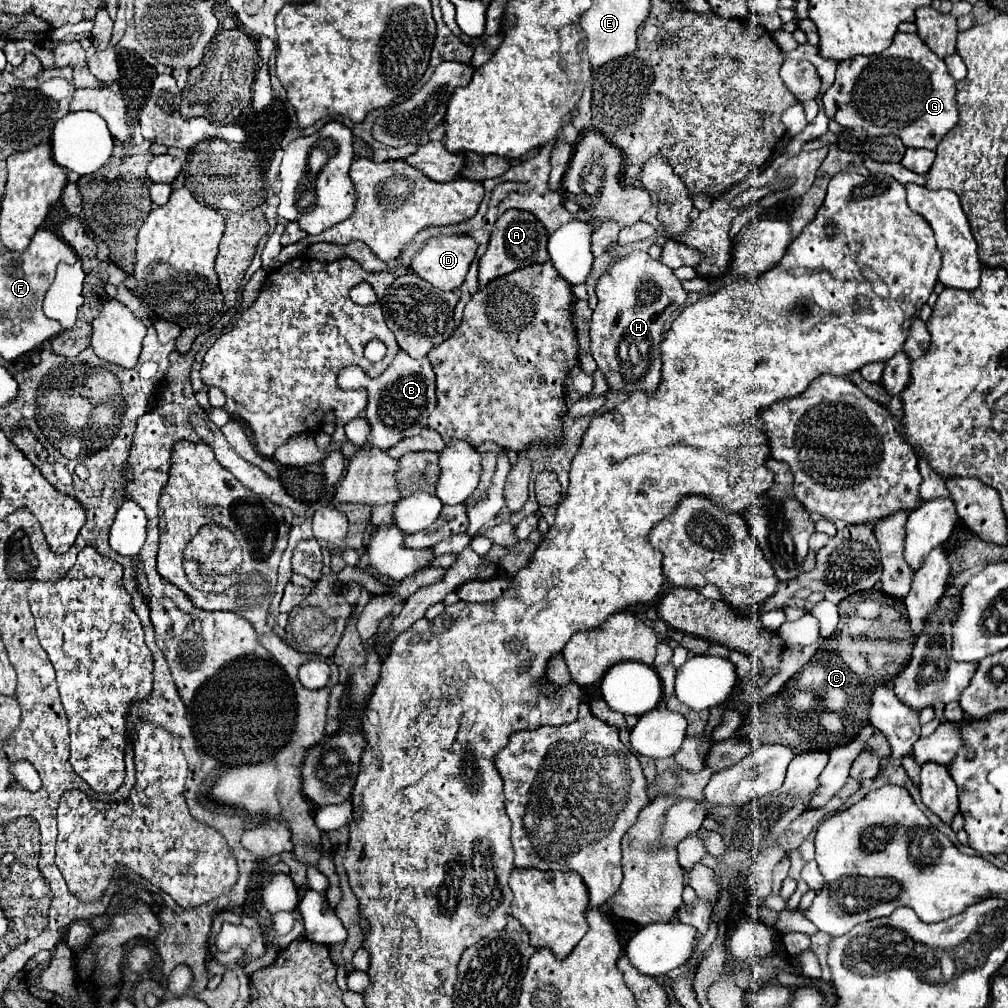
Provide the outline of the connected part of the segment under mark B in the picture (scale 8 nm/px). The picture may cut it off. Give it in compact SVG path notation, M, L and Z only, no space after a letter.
M403 350L393 358L391 366L375 380L367 378L357 366L347 366L339 374L341 388L367 388L369 404L367 404L367 420L371 424L371 436L365 446L377 446L381 450L389 450L397 442L409 436L417 436L425 426L431 410L435 408L435 372L429 358L411 358Z

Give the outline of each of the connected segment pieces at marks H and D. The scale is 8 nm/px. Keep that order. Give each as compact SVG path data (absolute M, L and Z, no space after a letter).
M631 252L629 256L617 260L597 280L595 290L597 290L599 304L593 310L593 320L591 320L591 352L599 370L603 372L607 380L609 390L623 392L623 394L633 394L633 392L651 394L661 380L659 344L663 336L663 326L671 318L671 314L685 302L687 292L683 290L681 282L675 278L673 270L659 260L653 260L647 252Z
M437 236L413 258L411 270L439 290L457 290L475 258L477 242L471 236Z

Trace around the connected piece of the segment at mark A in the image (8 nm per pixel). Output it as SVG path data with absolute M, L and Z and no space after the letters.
M507 210L495 222L495 228L491 232L491 240L489 240L487 252L479 260L479 284L485 286L489 280L505 276L505 274L509 274L513 270L523 268L523 266L547 262L549 260L547 238L549 238L547 230L543 228L543 224L531 212Z

